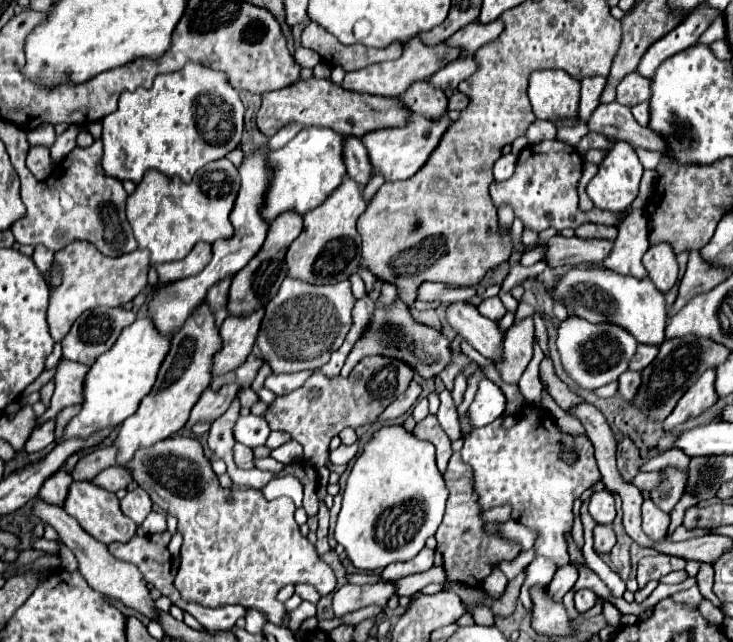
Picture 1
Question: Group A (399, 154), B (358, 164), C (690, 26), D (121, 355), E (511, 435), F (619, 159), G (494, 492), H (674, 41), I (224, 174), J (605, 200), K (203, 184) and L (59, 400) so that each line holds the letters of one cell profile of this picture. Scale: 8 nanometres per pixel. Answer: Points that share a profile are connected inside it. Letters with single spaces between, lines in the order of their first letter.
A
B
C H
D
E G
F J
I K
L

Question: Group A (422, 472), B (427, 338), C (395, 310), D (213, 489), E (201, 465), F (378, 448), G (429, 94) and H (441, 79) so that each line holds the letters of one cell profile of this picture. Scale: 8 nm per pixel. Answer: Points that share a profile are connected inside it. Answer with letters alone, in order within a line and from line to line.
A F
B C
D E
G
H

